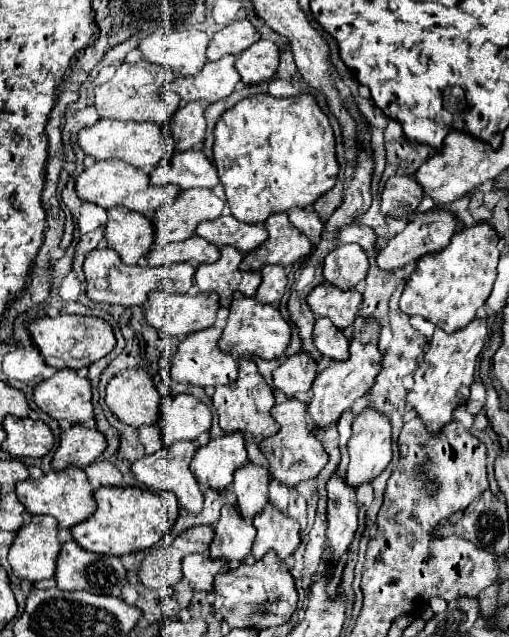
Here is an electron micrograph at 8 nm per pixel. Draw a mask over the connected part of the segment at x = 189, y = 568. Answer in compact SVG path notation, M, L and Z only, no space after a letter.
M191 554L191 556L183 558L181 570L183 570L183 576L189 580L191 588L211 592L215 574L227 572L229 566L227 566L227 562L211 560L209 554Z

